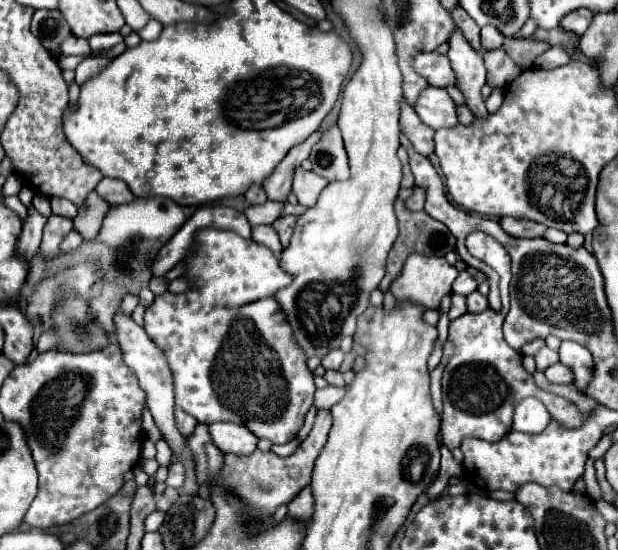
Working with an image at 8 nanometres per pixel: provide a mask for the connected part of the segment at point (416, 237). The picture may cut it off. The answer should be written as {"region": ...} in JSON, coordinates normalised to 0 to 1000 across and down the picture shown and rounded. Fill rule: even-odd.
{"region":[[[652,364],[639,367],[639,393],[646,400],[646,429],[629,458],[629,473],[626,473],[626,498],[617,509],[617,527],[623,531],[629,524],[629,516],[646,502],[652,476],[659,473],[659,465],[665,458],[678,458],[678,462],[691,462],[691,465],[720,465],[727,455],[736,451],[736,429],[730,429],[730,422],[723,418],[723,411],[717,411],[714,404],[701,400],[697,393],[691,393],[691,385],[678,382],[678,385],[665,385],[655,378]]]}

